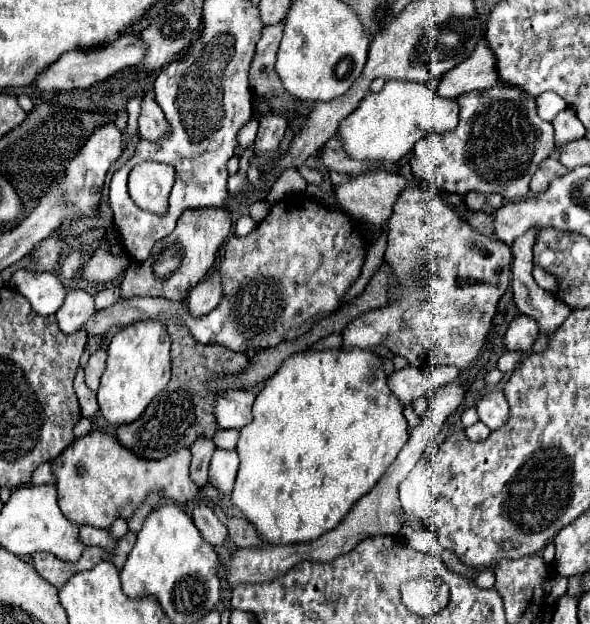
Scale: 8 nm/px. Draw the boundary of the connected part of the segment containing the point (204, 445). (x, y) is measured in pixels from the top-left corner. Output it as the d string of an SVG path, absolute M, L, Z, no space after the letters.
M201 434L201 436L197 436L197 440L193 442L193 446L189 450L191 450L191 478L201 486L207 482L207 466L213 456L215 444L211 438Z

